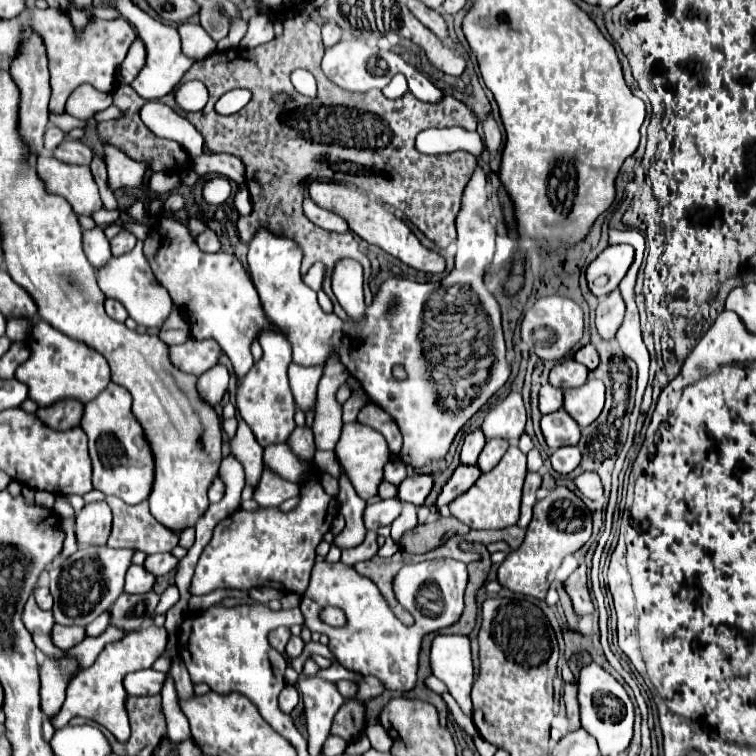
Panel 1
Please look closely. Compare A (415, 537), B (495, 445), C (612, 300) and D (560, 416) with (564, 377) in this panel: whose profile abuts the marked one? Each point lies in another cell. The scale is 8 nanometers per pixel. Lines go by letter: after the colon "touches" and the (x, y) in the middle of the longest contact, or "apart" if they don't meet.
A: apart
B: apart
C: apart
D: apart

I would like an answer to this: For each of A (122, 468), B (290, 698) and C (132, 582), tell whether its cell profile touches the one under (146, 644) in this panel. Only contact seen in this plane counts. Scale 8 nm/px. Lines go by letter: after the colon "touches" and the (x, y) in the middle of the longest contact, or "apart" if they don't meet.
A: apart
B: apart
C: apart

